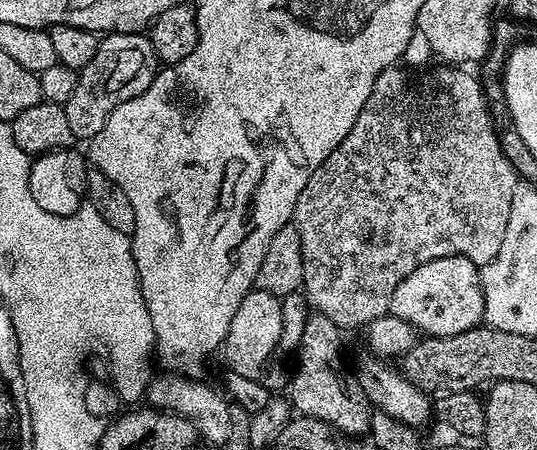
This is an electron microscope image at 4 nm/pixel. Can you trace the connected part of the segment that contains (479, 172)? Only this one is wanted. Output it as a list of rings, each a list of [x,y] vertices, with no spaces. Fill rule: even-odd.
[[[440,64],[437,67],[437,70],[432,70],[421,78],[411,78],[407,74],[409,71],[404,68],[384,70],[374,84],[374,92],[370,92],[370,100],[366,100],[362,112],[358,112],[358,120],[354,120],[354,128],[350,128],[346,140],[342,140],[336,151],[317,168],[314,176],[310,176],[306,188],[302,188],[302,196],[298,196],[294,225],[302,240],[302,290],[315,313],[330,316],[330,320],[334,320],[334,324],[342,328],[363,327],[373,319],[389,313],[394,288],[398,288],[398,284],[402,284],[402,280],[406,280],[406,276],[410,276],[410,272],[414,272],[414,268],[422,264],[438,260],[442,256],[462,256],[482,268],[487,262],[494,260],[494,256],[498,256],[498,248],[502,248],[506,223],[510,221],[510,200],[518,181],[516,173],[500,147],[496,126],[488,111],[488,103],[484,101],[484,87],[480,85],[479,77],[473,71],[472,74],[468,71],[471,69],[457,68],[452,64]],[[436,169],[440,169],[440,186],[436,186]]]

